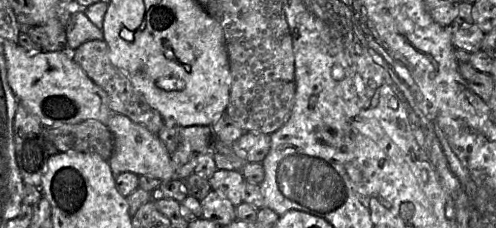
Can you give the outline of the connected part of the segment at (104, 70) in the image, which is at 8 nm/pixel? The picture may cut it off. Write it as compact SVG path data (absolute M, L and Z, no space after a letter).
M104 39L84 42L74 51L69 52L72 59L83 69L87 76L105 91L112 112L128 117L154 134L159 133L165 124L164 119L156 109L146 102L143 95L135 89L127 75L112 63L109 49Z

